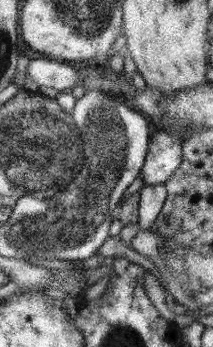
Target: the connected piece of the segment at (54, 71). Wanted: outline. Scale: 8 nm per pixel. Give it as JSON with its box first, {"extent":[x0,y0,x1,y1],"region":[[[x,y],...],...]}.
{"extent":[28,59,83,93],"region":[[[53,59],[30,60],[28,72],[39,87],[53,87],[60,93],[82,83],[83,78],[79,70]]]}

